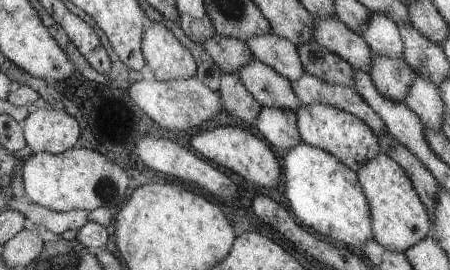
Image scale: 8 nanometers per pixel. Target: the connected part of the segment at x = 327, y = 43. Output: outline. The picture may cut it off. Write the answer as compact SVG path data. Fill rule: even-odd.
M338 18L315 19L315 42L349 63L355 71L370 73L374 53L367 41Z

